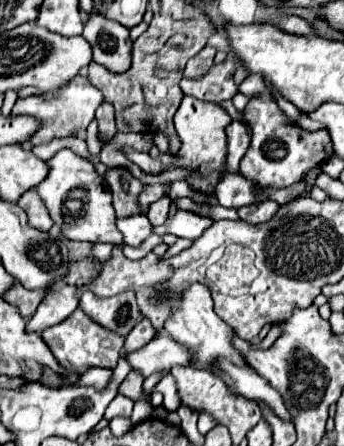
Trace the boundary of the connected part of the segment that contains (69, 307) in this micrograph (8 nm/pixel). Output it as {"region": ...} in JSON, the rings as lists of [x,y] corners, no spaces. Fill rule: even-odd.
{"region":[[[57,285],[41,301],[39,309],[35,311],[35,315],[27,323],[27,331],[41,333],[43,329],[65,321],[77,309],[77,305],[79,305],[77,289],[71,285]]]}

